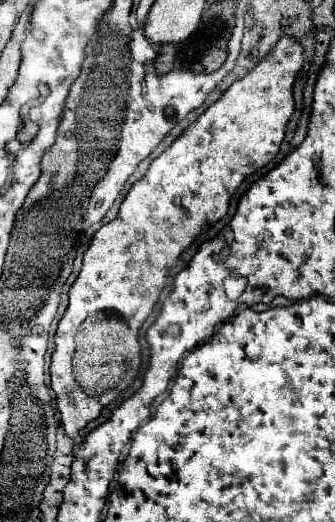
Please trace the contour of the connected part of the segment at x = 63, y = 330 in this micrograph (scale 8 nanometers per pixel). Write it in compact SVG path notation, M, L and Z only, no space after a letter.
M283 35L269 55L255 65L255 69L251 69L243 79L235 81L219 101L215 101L197 121L193 121L179 135L179 139L149 165L143 179L131 187L121 203L117 219L101 225L101 229L95 233L89 249L85 251L83 269L69 291L69 307L59 321L55 333L57 347L51 357L51 387L57 395L57 407L61 411L65 433L75 441L75 445L79 445L81 429L95 421L101 411L109 403L117 401L121 393L135 381L141 365L139 329L151 315L153 305L167 283L165 273L171 271L179 255L189 249L207 227L215 225L227 215L229 199L243 179L271 163L279 153L285 127L295 109L293 83L301 67L303 45L295 41L295 37Z

